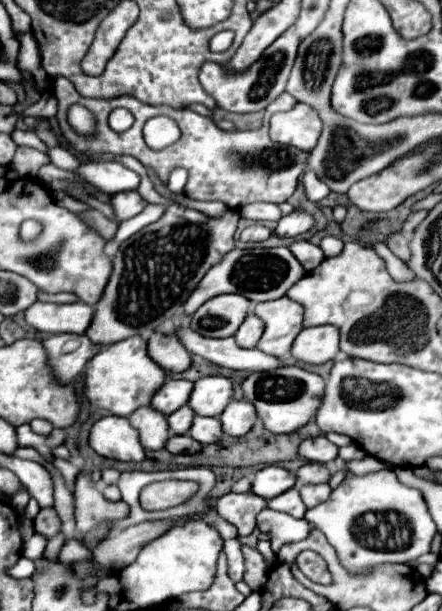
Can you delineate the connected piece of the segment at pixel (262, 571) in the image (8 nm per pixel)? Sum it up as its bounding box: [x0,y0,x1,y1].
[243,546,268,591]

